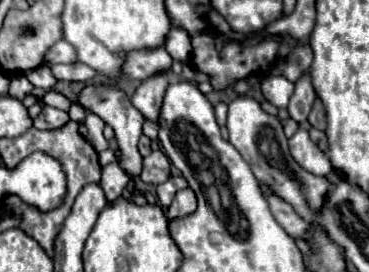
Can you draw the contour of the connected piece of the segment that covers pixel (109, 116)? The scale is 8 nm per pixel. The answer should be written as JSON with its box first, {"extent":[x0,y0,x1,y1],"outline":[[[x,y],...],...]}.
{"extent":[79,84,143,176],"outline":[[[103,84],[103,86],[87,86],[81,94],[79,94],[79,102],[81,106],[89,108],[91,112],[99,114],[113,130],[115,130],[115,138],[117,138],[117,146],[121,152],[121,158],[117,158],[113,151],[106,150],[98,154],[101,166],[105,166],[111,162],[119,162],[119,166],[129,174],[129,176],[139,176],[141,168],[143,168],[143,156],[137,150],[137,142],[141,136],[141,126],[143,126],[143,116],[141,112],[131,104],[131,100],[113,84]]]}

